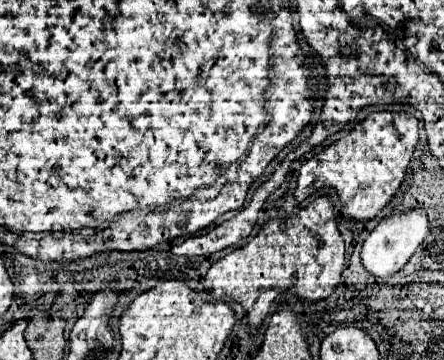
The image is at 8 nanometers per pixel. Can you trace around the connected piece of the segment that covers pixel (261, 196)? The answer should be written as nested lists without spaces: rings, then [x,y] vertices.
[[[288,167],[282,171],[276,169],[276,173],[258,191],[255,191],[248,209],[236,213],[230,221],[222,221],[220,225],[210,229],[206,235],[198,235],[198,237],[192,237],[188,241],[182,241],[182,245],[174,245],[172,253],[180,255],[180,257],[212,255],[212,253],[218,253],[226,247],[236,245],[240,239],[246,239],[258,221],[258,211],[263,209],[270,193],[280,187],[286,173],[288,173]]]

